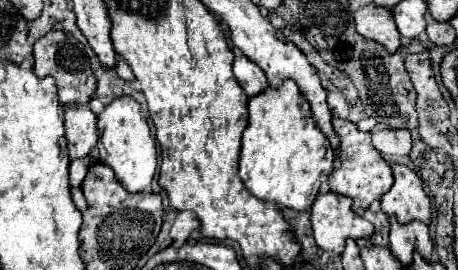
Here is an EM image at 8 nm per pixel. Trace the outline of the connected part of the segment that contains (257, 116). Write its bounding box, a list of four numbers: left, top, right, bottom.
[233,56,335,210]

